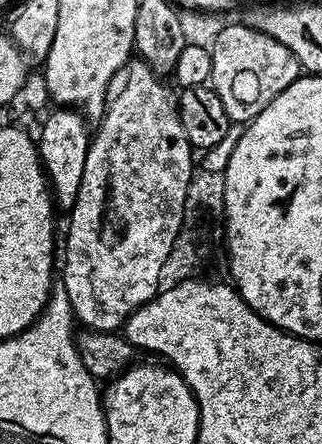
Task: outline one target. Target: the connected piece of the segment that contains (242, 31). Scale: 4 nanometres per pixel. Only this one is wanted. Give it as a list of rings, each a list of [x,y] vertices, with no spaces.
[[[243,23],[225,24],[217,37],[213,39],[212,51],[212,89],[218,91],[218,99],[222,99],[222,107],[226,107],[229,122],[247,123],[252,121],[290,83],[301,76],[302,70],[298,59],[278,39],[260,33]]]

